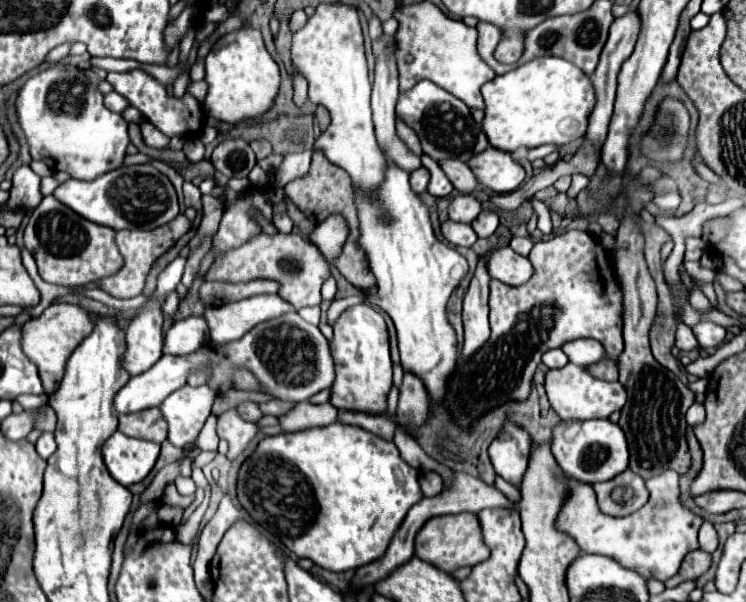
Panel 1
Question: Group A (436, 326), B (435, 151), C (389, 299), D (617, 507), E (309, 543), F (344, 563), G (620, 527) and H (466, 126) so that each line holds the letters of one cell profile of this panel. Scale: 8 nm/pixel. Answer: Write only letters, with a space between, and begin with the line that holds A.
A C
B H
D
E F
G

